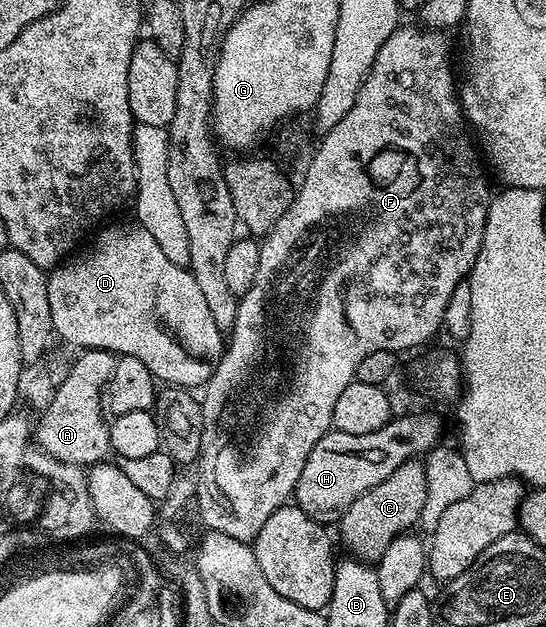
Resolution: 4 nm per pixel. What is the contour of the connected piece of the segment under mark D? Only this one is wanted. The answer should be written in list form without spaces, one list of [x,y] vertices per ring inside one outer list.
[[[135,221],[105,228],[87,251],[76,255],[56,265],[47,278],[56,336],[76,349],[105,349],[119,357],[140,359],[156,380],[170,386],[206,386],[223,356],[225,339],[191,271],[170,262],[153,235]]]

